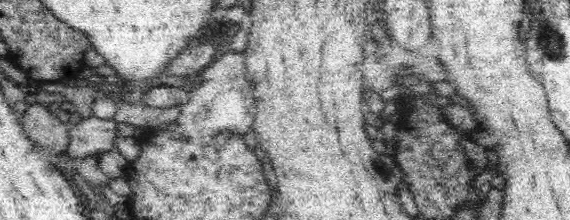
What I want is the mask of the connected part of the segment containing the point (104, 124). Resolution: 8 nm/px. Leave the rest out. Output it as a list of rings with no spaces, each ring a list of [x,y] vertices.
[[[92,116],[70,126],[68,148],[65,155],[75,162],[110,151],[113,148],[118,123]]]

